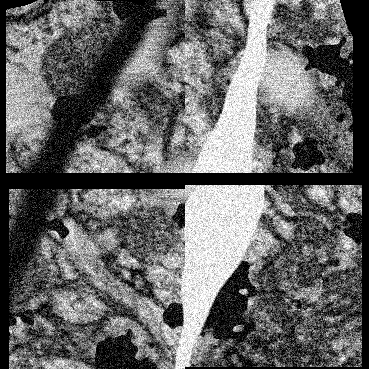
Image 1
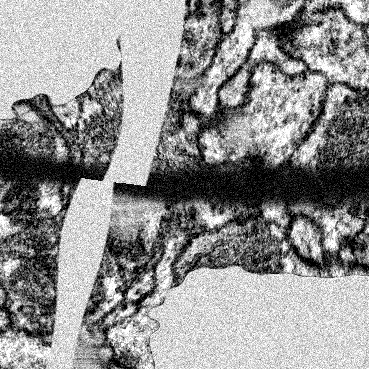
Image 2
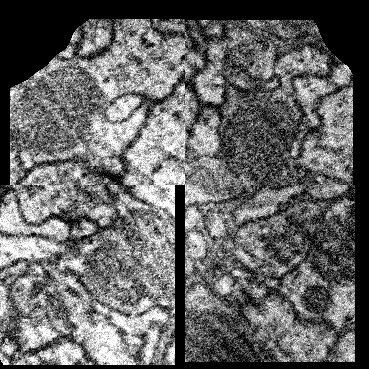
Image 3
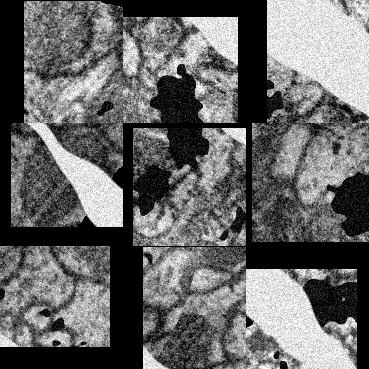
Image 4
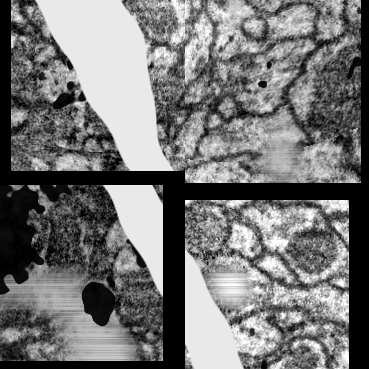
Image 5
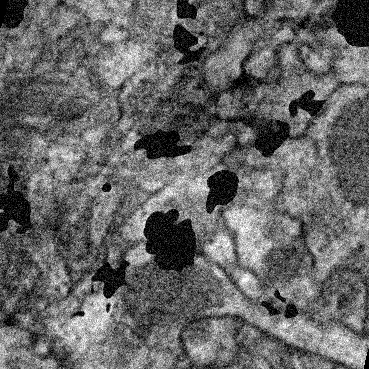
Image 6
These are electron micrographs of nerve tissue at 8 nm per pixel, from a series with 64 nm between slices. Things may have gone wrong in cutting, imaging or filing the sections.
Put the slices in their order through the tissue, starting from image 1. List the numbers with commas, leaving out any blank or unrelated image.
1, 4, 5, 6, 2, 3

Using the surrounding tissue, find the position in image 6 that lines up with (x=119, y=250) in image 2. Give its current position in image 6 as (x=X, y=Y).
(x=67, y=243)

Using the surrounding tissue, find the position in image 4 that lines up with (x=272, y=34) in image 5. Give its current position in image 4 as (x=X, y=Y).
(x=14, y=250)

